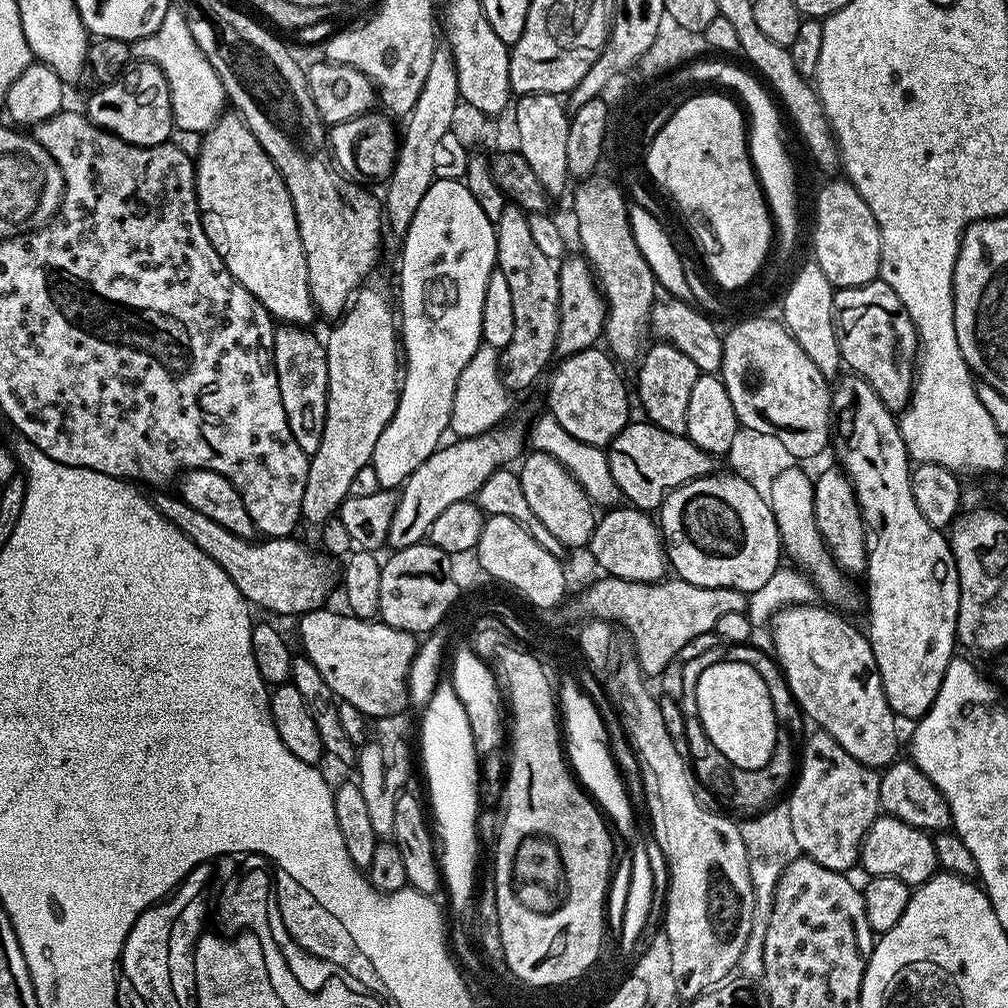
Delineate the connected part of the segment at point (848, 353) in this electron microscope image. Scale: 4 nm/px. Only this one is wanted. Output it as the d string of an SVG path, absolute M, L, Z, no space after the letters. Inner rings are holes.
M879 278L862 286L835 289L832 321L836 324L836 341L843 367L868 383L893 414L903 412L912 399L912 386L916 383L920 339L898 294Z

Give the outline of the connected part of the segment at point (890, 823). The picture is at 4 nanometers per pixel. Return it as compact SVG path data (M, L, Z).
M887 814L877 816L870 826L860 847L858 864L868 871L869 877L898 878L898 882L906 882L910 886L924 884L938 872L932 836Z

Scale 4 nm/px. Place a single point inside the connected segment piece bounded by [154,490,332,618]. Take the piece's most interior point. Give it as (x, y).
(281, 575)

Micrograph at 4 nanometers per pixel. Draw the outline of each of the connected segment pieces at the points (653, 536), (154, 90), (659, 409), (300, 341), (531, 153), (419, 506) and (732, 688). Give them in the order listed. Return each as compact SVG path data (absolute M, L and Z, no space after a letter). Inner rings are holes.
M613 506L596 521L587 551L592 552L601 573L630 582L655 582L665 579L666 553L657 521L635 506Z
M145 60L133 63L124 69L113 84L97 87L95 90L97 92L88 100L86 115L99 128L105 128L107 132L138 146L158 146L173 139L170 86L158 66Z
M656 342L653 345L652 349L649 347L643 353L642 359L639 361L639 364L641 363L640 373L636 376L634 392L635 395L636 392L640 395L640 404L644 407L645 414L648 415L645 416L647 423L658 426L670 434L683 436L686 433L686 406L690 403L690 390L694 390L694 382L698 382L702 373L700 367L694 362L690 362L690 358L686 358L686 354L682 354L682 350L678 350L674 345L667 342Z
M281 323L272 334L272 357L278 374L278 390L282 394L282 410L290 422L294 442L302 446L307 456L318 450L322 443L322 426L326 426L326 394L328 393L328 363L326 344L307 327Z
M526 94L515 101L521 152L534 169L538 182L547 190L549 197L556 198L570 183L568 163L566 162L566 134L568 133L569 109L564 109L565 101L554 94Z
M505 422L477 436L453 439L437 448L398 492L394 518L390 518L387 547L395 550L421 543L429 535L429 528L436 518L454 502L472 500L478 489L500 468L515 465L526 452L526 428Z
M742 661L718 662L714 666L706 666L706 670L702 670L702 678L698 678L696 683L694 712L695 715L700 715L700 724L708 735L705 736L707 743L711 744L731 767L733 764L733 769L758 770L766 766L766 762L770 762L774 746L778 743L778 708L772 699L772 689L766 686L766 682L762 682L762 674L758 674L758 670Z

